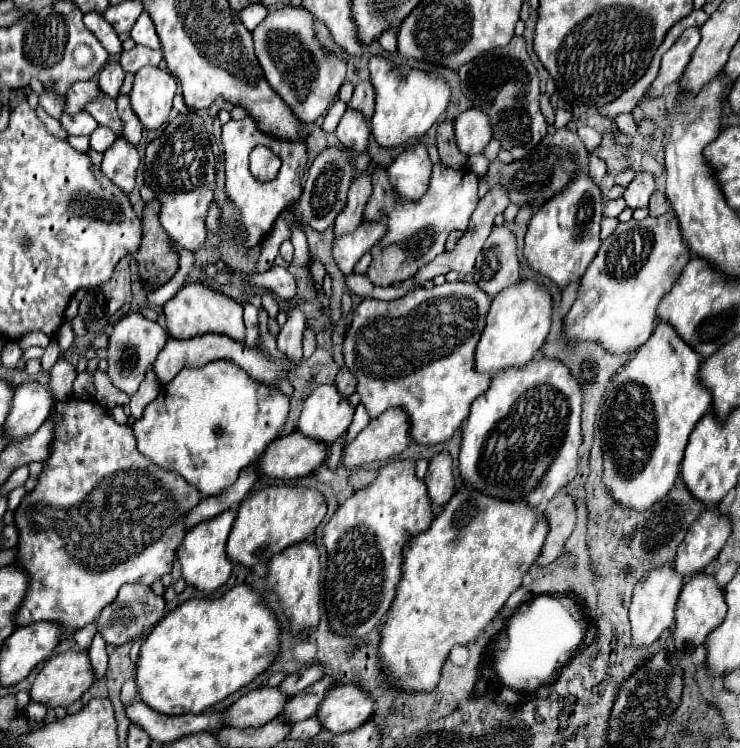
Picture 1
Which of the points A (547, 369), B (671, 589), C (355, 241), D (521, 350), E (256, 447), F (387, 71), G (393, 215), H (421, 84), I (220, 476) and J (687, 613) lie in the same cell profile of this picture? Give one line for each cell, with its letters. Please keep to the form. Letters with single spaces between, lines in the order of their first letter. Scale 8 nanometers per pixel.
A
B
C
D
E I
F H
G
J

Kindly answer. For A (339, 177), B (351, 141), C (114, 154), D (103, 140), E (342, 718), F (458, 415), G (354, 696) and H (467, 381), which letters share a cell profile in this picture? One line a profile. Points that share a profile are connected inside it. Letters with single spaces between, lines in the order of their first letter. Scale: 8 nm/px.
A
B
C
D
E G
F H

